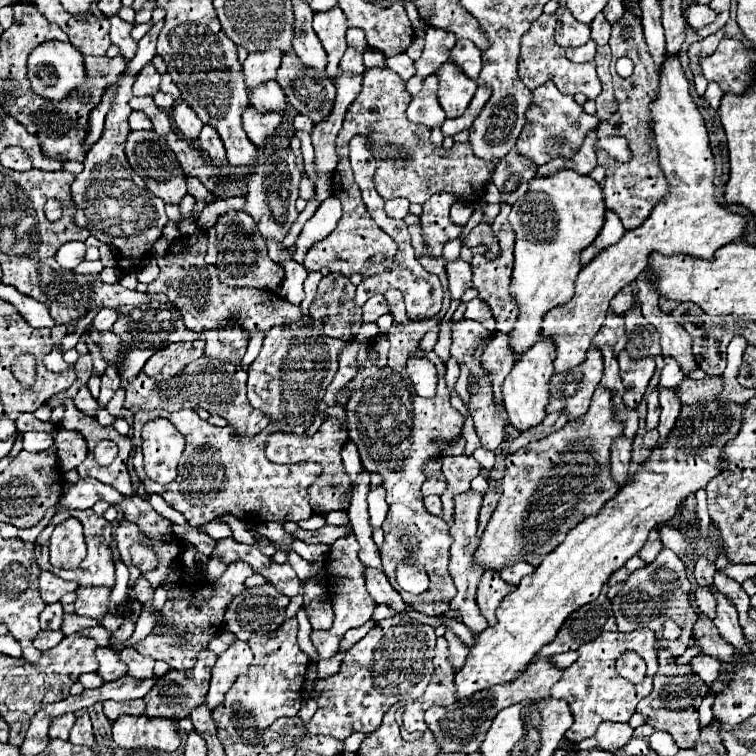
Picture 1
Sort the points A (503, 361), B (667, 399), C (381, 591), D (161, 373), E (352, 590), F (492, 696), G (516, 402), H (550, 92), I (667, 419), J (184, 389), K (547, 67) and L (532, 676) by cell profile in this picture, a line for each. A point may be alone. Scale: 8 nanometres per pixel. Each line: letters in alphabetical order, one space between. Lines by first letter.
A
B I
C
D
E
F L
G
H
J
K

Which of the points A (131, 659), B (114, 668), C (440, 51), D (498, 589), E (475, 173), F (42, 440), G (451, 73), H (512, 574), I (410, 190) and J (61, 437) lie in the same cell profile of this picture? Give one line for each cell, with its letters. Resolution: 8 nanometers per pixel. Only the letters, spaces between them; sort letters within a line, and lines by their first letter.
A
B
C
D
E I
F
G
H
J

